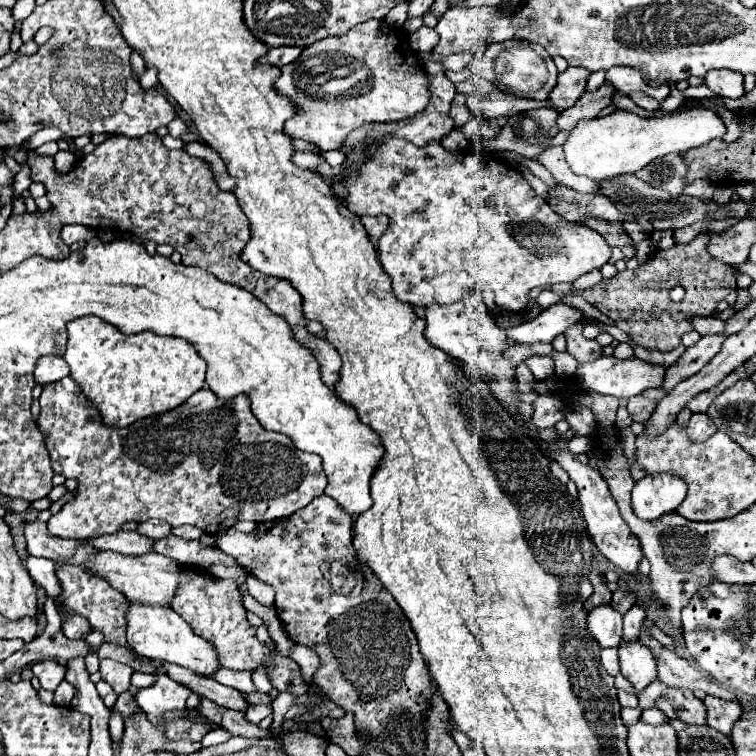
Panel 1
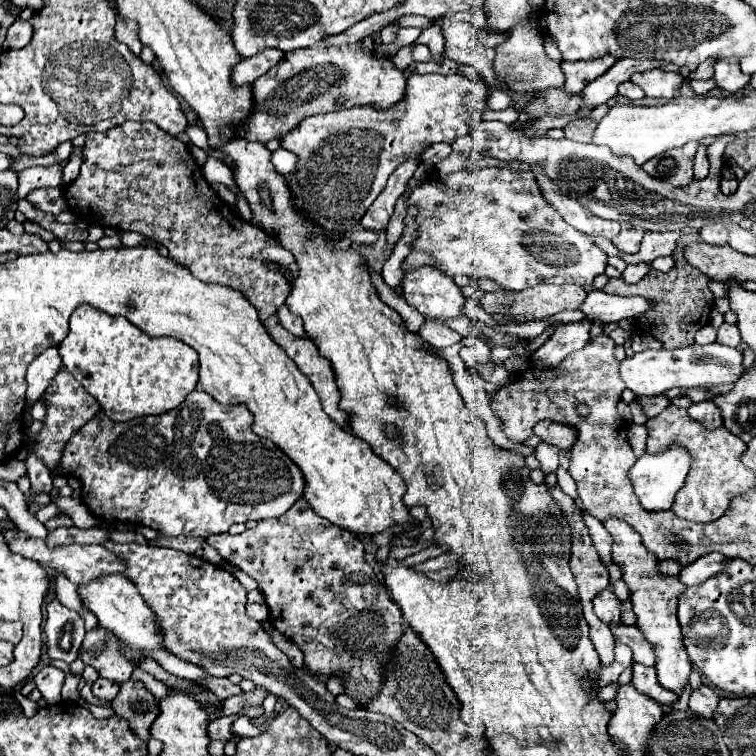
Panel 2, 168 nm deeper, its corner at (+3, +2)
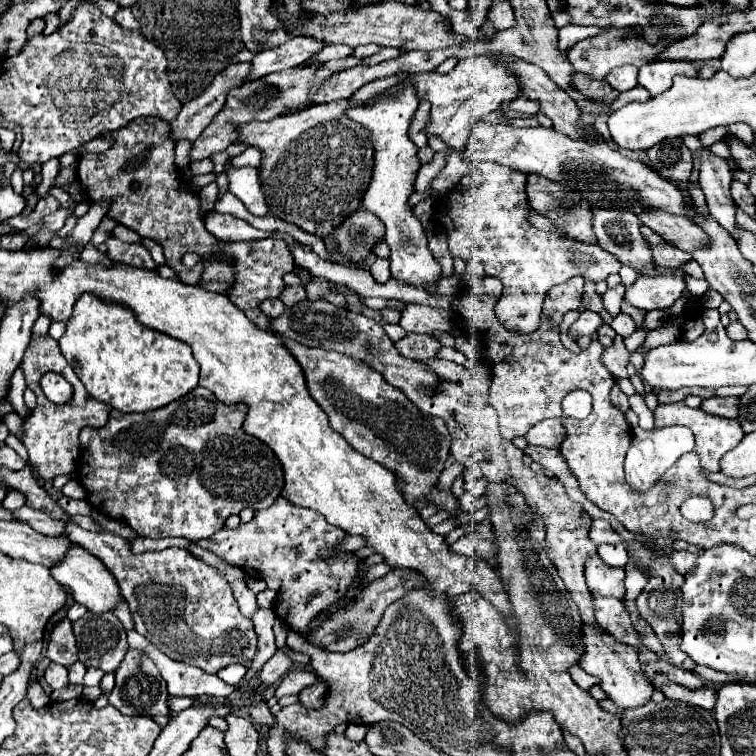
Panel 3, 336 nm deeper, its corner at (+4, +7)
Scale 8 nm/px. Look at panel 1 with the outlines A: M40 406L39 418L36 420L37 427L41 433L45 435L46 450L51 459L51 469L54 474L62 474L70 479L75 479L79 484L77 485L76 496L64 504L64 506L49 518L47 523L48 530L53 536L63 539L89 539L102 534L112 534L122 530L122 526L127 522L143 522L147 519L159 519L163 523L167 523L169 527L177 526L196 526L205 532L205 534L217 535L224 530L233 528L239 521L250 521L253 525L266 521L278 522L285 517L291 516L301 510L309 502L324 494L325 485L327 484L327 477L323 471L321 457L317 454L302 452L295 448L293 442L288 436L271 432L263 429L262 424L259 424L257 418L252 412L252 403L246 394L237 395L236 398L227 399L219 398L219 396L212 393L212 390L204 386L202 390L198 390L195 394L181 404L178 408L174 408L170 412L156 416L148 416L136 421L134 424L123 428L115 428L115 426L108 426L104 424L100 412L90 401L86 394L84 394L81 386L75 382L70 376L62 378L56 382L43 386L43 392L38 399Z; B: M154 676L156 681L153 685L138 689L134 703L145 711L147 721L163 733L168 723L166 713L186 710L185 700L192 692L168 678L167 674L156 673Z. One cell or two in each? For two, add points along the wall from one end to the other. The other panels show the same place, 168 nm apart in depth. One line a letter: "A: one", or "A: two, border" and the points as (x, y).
A: one
B: one

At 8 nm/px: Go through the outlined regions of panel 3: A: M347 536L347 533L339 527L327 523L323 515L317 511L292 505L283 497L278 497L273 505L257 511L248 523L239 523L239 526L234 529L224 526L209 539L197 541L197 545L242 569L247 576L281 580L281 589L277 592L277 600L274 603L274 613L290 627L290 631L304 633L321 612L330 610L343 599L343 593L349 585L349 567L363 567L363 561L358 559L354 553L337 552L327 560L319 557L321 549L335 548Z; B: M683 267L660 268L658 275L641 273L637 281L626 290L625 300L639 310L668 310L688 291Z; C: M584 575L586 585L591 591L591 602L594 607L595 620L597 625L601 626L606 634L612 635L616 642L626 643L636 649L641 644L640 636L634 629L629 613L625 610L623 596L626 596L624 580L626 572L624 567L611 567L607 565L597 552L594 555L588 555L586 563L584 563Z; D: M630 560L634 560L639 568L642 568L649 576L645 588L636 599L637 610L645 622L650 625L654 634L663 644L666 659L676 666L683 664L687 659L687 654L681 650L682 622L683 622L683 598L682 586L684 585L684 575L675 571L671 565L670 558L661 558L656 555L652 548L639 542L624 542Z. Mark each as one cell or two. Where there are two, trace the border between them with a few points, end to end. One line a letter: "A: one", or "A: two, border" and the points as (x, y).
A: one
B: one
C: two, border (592, 596), (602, 595), (604, 597), (609, 596), (621, 599)
D: one

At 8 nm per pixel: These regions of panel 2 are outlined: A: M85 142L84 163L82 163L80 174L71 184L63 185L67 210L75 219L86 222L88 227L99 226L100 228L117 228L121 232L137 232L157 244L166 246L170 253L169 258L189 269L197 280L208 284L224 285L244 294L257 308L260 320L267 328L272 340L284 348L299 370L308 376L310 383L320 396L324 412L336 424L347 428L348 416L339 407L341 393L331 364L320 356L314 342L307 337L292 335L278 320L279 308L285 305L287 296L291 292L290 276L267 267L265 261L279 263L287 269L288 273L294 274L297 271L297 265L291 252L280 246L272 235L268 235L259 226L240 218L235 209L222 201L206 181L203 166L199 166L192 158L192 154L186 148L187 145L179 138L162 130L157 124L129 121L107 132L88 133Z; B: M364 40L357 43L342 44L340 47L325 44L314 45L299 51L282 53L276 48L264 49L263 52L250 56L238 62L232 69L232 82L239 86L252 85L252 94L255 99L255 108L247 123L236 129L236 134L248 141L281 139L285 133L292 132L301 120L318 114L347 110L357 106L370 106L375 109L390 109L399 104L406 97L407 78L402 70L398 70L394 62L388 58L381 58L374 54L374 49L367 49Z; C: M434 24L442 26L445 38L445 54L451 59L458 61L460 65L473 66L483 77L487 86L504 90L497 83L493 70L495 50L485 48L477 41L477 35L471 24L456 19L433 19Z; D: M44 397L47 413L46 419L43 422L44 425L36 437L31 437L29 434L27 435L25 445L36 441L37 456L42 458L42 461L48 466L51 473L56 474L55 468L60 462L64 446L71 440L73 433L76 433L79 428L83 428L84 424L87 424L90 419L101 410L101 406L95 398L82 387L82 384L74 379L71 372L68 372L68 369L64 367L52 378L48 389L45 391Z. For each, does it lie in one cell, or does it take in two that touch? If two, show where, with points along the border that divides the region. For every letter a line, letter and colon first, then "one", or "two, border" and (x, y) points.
A: one
B: two, border (284, 53), (278, 61), (250, 84)
C: one
D: one

